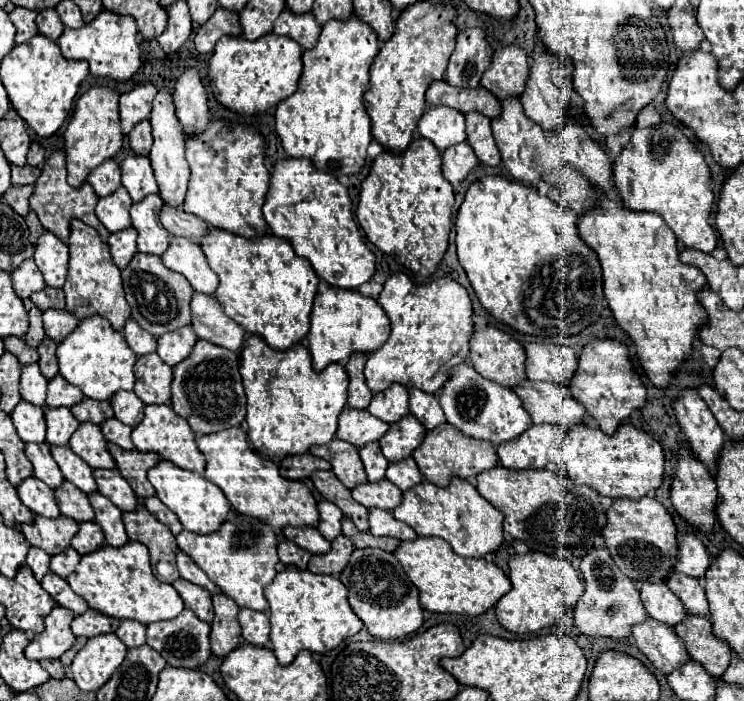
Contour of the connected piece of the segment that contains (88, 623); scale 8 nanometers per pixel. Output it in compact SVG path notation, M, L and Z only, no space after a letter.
M88 609L86 613L82 615L76 615L74 621L72 621L72 631L74 635L82 635L82 637L96 637L96 635L102 635L102 633L112 633L116 631L120 625L118 619L112 619L108 615L102 615L102 613L96 613L94 609Z

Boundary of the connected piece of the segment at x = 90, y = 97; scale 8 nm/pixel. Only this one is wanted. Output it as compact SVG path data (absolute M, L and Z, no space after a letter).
M94 85L90 87L78 101L72 113L72 119L68 123L68 129L64 133L66 139L66 169L68 169L68 183L72 187L78 187L86 181L88 173L98 167L102 161L114 157L122 143L124 133L120 125L118 115L118 93L106 85Z

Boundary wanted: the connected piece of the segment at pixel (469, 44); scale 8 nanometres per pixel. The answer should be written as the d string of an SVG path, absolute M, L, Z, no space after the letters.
M466 29L456 37L456 49L450 55L446 79L456 87L478 87L480 75L490 65L492 47L482 29Z

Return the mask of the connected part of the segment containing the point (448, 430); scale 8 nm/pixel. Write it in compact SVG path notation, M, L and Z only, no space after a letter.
M442 423L434 431L426 431L424 441L420 443L420 447L414 449L412 457L418 463L420 473L428 481L442 485L442 487L448 485L448 479L452 475L458 475L462 479L470 479L470 477L476 477L480 471L498 465L498 455L496 455L496 449L492 443L488 443L484 439L468 437L468 435L456 431L456 427L452 427L448 423Z

